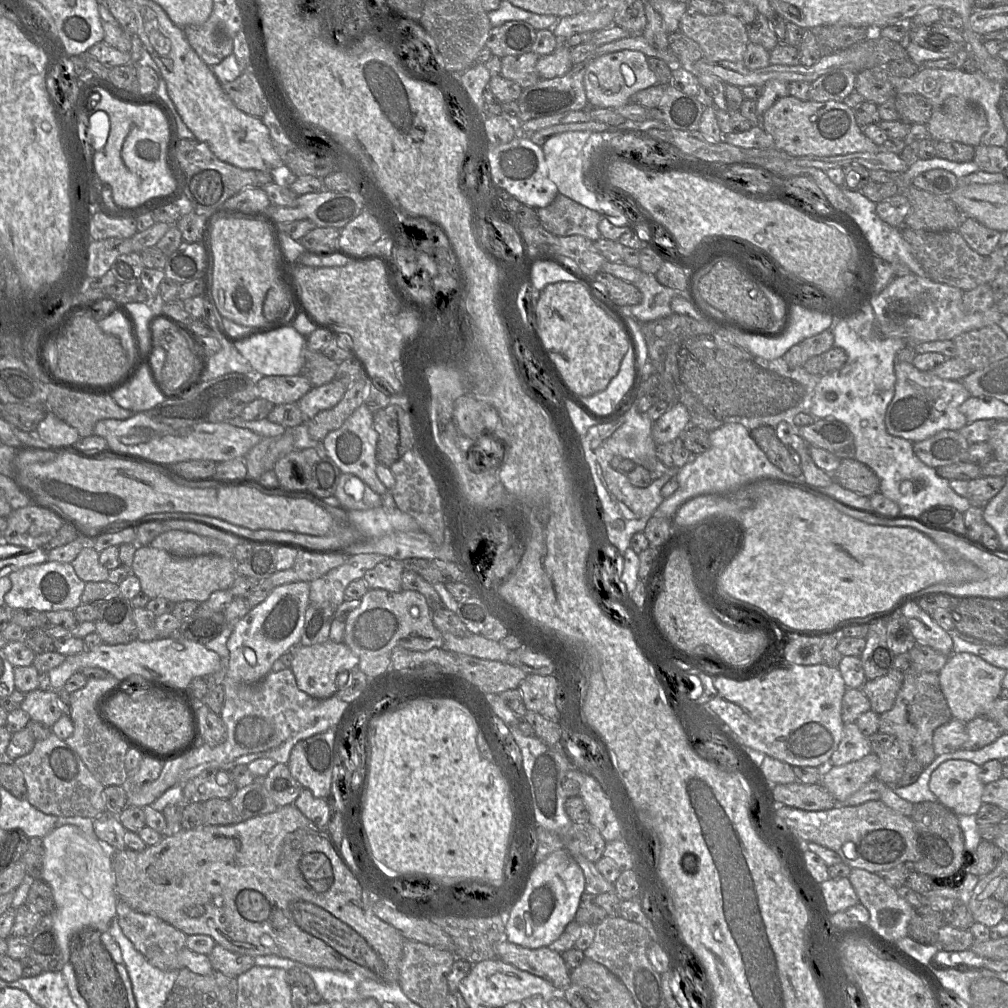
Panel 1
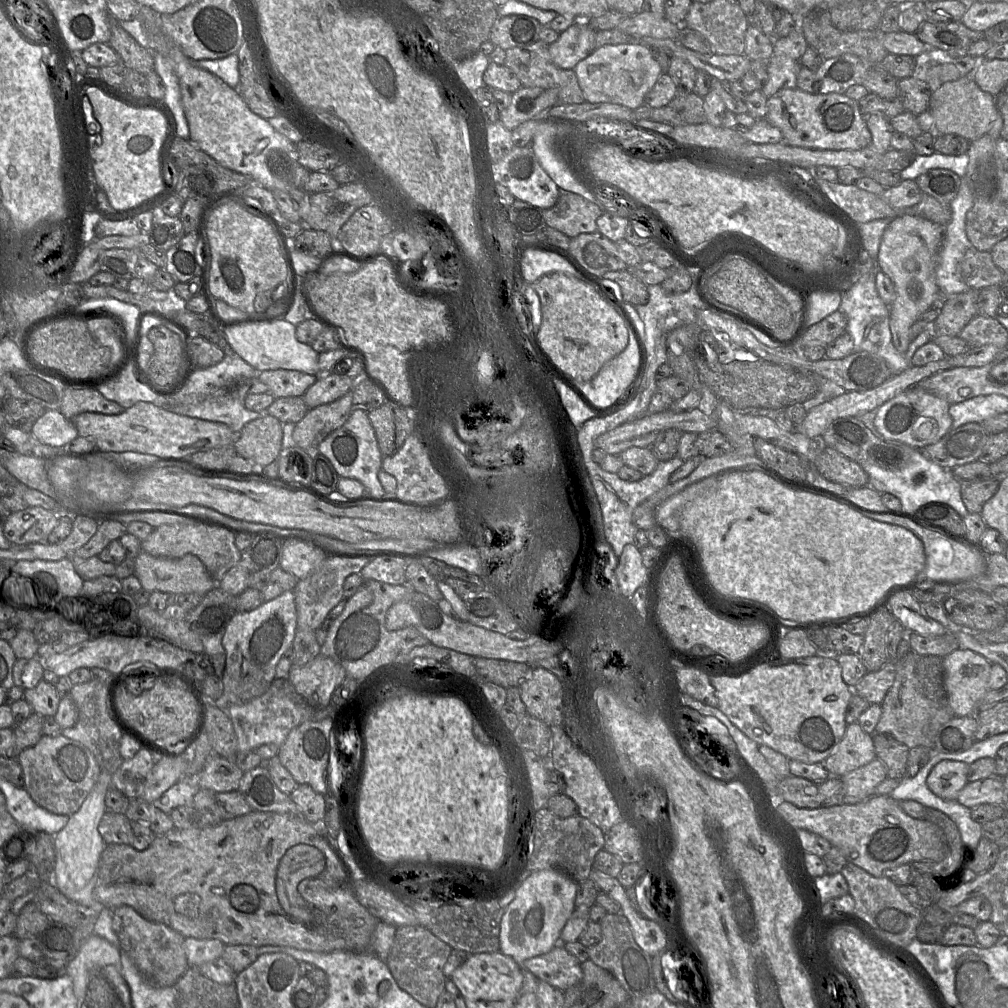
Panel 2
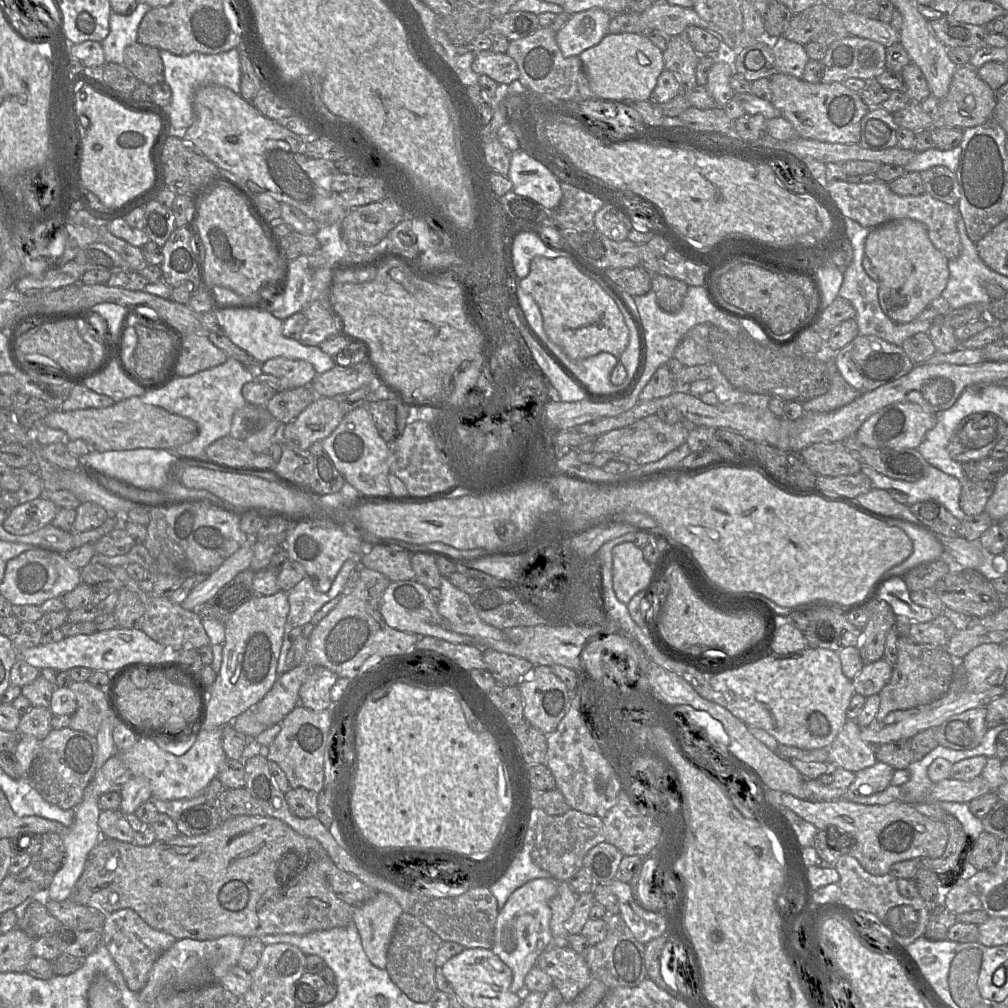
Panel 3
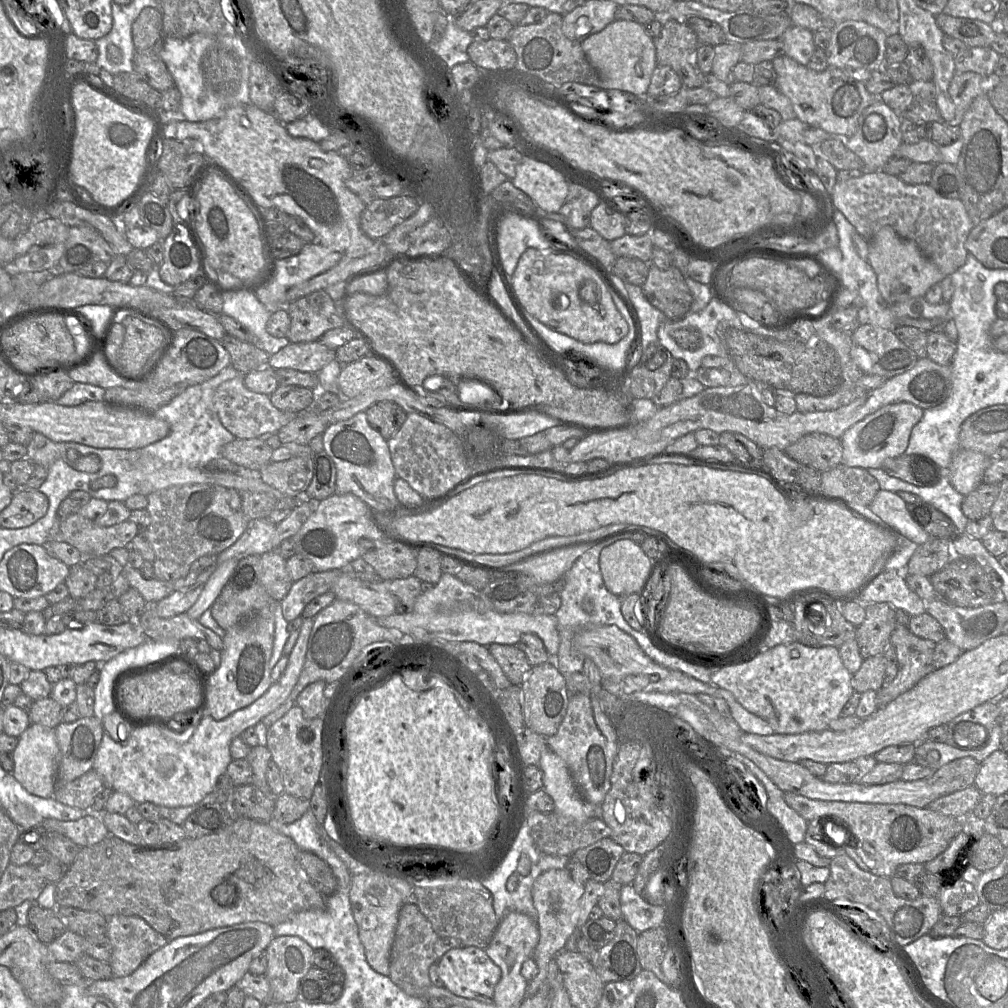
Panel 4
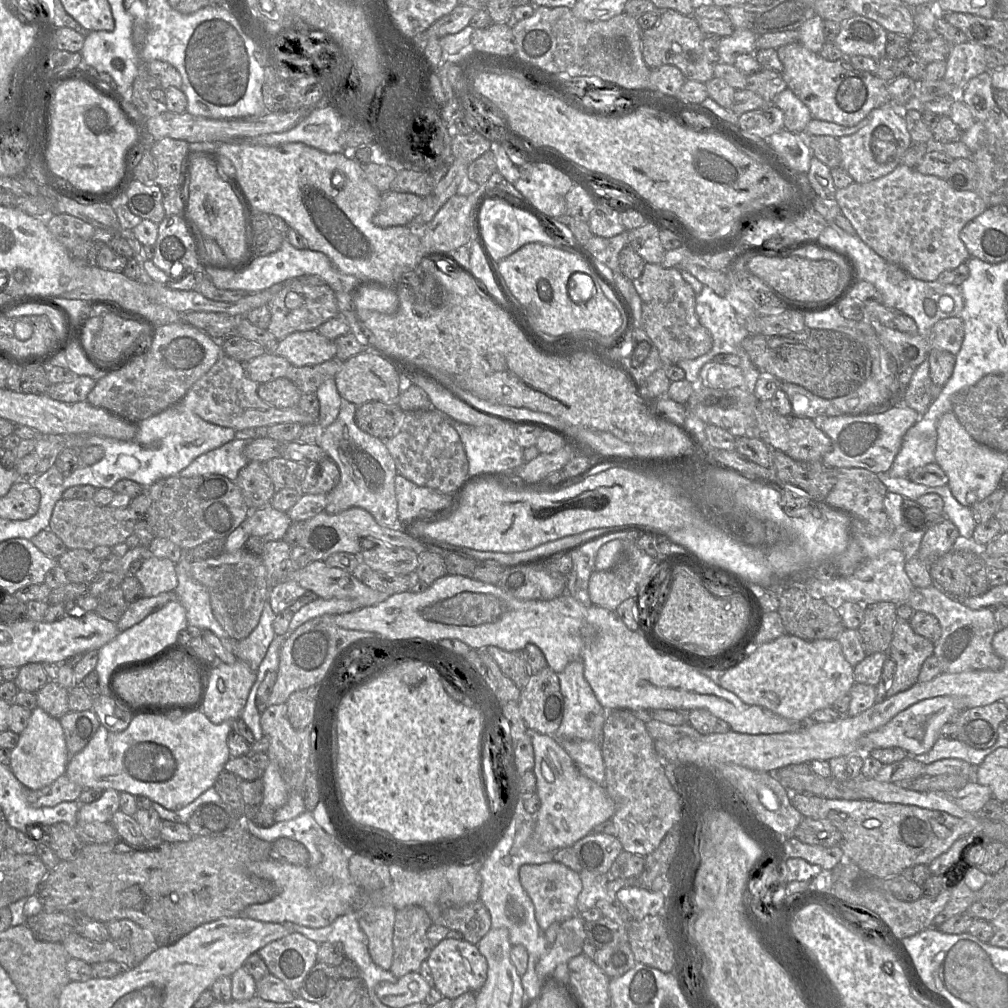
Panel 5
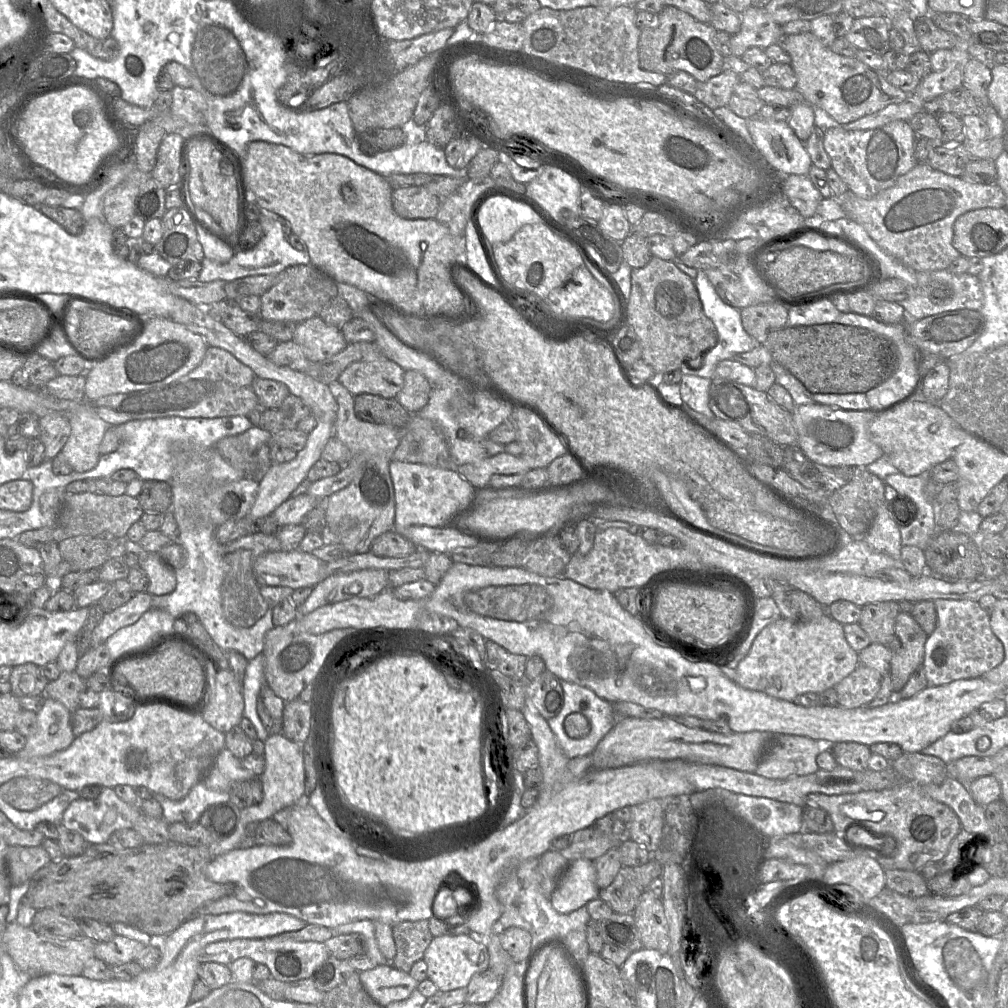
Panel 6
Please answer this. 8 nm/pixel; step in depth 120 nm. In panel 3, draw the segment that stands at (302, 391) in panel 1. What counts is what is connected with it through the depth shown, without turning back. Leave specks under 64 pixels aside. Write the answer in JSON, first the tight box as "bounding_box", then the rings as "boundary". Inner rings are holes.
{"bounding_box":[261,357,317,389],"boundary":[[[276,357],[261,364],[262,374],[269,374],[288,382],[288,389],[310,386],[317,376],[313,365],[304,360]]]}

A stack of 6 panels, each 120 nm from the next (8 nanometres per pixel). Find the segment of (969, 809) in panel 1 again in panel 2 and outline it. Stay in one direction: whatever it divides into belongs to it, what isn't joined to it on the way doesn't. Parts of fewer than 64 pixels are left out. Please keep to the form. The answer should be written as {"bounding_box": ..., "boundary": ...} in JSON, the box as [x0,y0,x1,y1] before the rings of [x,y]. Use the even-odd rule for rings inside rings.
{"bounding_box":[927,760,969,801],"boundary":[[[942,760],[931,769],[927,786],[938,797],[956,801],[959,792],[968,783],[968,767],[969,764],[961,761]]]}

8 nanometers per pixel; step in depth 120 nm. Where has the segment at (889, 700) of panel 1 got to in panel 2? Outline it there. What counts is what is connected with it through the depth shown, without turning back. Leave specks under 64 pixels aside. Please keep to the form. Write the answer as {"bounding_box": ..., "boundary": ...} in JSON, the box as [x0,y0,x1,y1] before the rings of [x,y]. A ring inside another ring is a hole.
{"bounding_box":[853,661,895,706],"boundary":[[[889,661],[878,671],[866,672],[853,688],[853,691],[863,697],[868,703],[881,706],[895,680],[895,675],[895,661]]]}

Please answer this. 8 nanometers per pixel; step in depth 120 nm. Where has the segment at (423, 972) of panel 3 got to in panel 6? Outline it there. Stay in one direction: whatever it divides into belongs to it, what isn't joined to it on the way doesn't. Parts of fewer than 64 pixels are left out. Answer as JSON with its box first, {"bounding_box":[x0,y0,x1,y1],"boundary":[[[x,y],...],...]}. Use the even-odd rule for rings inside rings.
{"bounding_box":[389,920,433,973],"boundary":[[[428,920],[401,922],[392,926],[392,933],[396,955],[389,963],[409,973],[413,964],[423,959],[424,952],[433,939],[429,922]]]}

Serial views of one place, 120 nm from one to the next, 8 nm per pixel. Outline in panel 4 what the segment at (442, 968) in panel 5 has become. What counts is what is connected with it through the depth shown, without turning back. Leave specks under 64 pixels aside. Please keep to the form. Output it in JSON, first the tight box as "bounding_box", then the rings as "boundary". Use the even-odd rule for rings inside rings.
{"bounding_box":[436,946,501,1004],"boundary":[[[475,946],[452,948],[436,964],[444,987],[453,994],[486,1004],[493,1002],[495,986],[501,979],[501,969],[491,960],[485,949]]]}

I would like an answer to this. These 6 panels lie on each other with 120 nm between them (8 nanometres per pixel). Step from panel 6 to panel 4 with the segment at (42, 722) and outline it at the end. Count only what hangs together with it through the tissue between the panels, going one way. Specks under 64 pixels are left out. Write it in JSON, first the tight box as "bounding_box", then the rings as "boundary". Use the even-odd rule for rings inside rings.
{"bounding_box":[13,723,60,797],"boundary":[[[31,723],[19,736],[18,745],[13,751],[16,780],[31,794],[39,797],[53,797],[57,788],[60,749],[57,743],[55,729],[40,724]]]}

